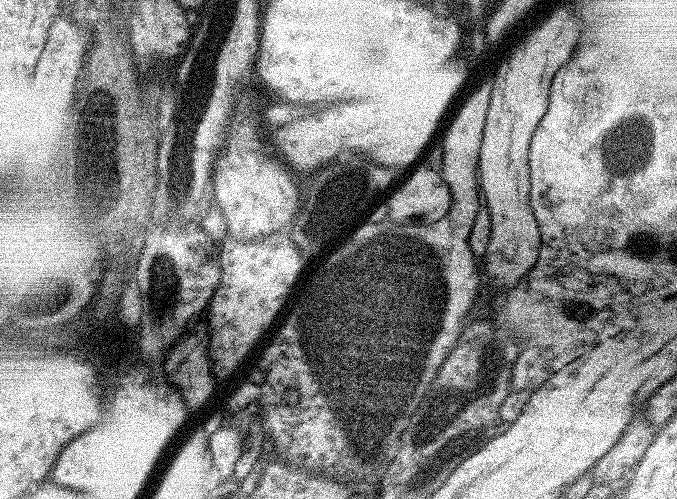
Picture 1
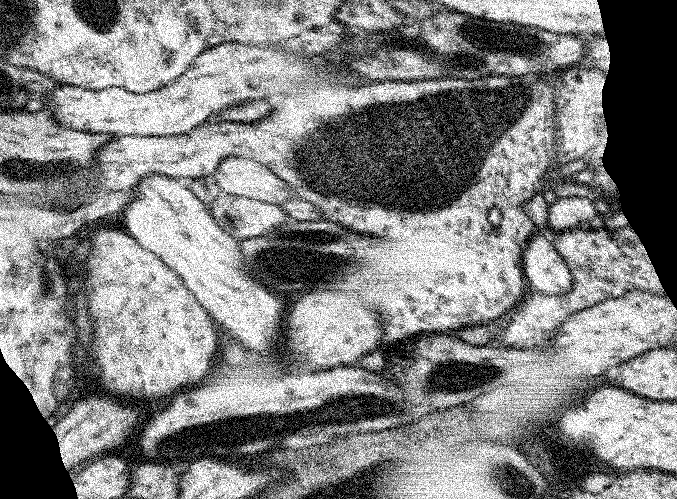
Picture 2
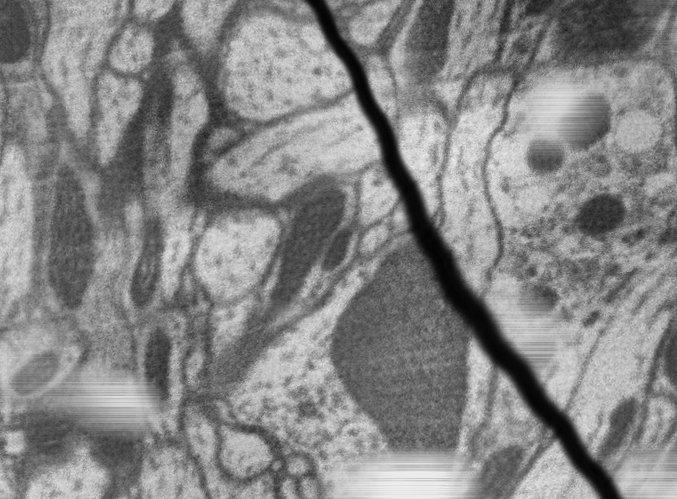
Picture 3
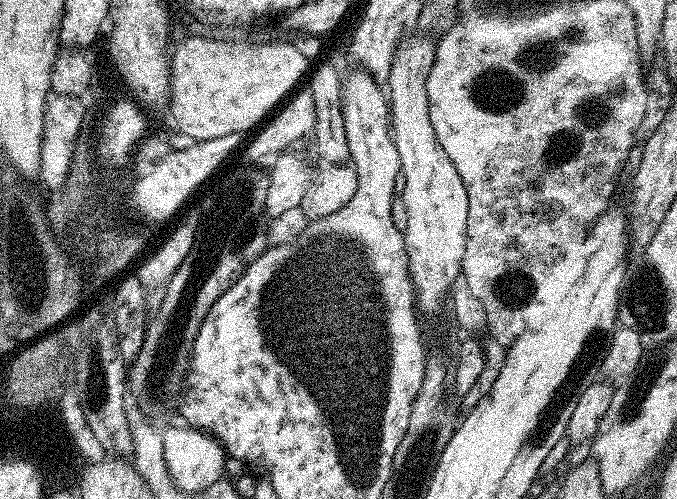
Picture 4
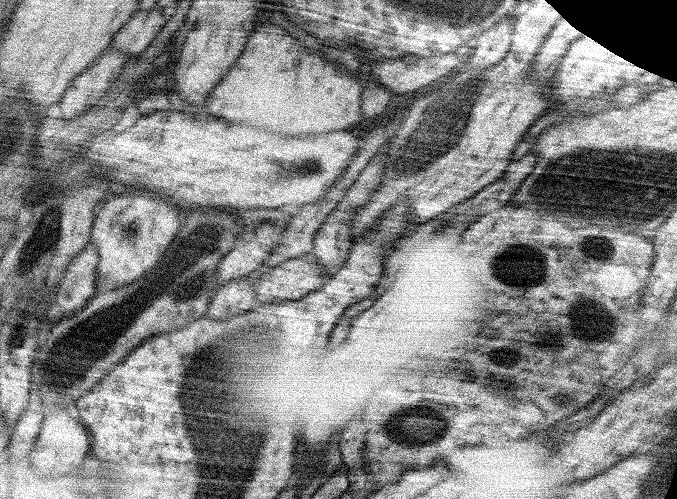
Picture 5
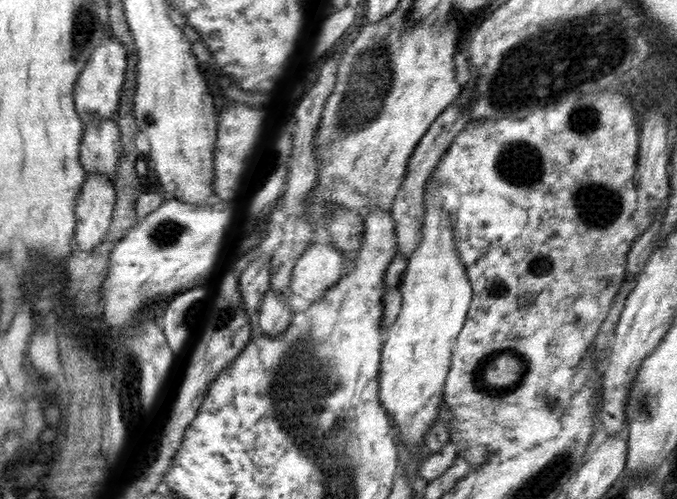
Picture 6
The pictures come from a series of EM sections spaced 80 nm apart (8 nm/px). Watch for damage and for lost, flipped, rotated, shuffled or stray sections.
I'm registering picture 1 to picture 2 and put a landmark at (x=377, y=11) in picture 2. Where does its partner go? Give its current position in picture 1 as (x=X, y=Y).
(x=522, y=385)

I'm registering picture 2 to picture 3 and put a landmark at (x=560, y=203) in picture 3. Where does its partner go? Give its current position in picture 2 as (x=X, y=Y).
(x=165, y=2)

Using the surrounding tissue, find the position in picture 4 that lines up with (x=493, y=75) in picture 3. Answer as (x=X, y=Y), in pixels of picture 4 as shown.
(x=419, y=16)

